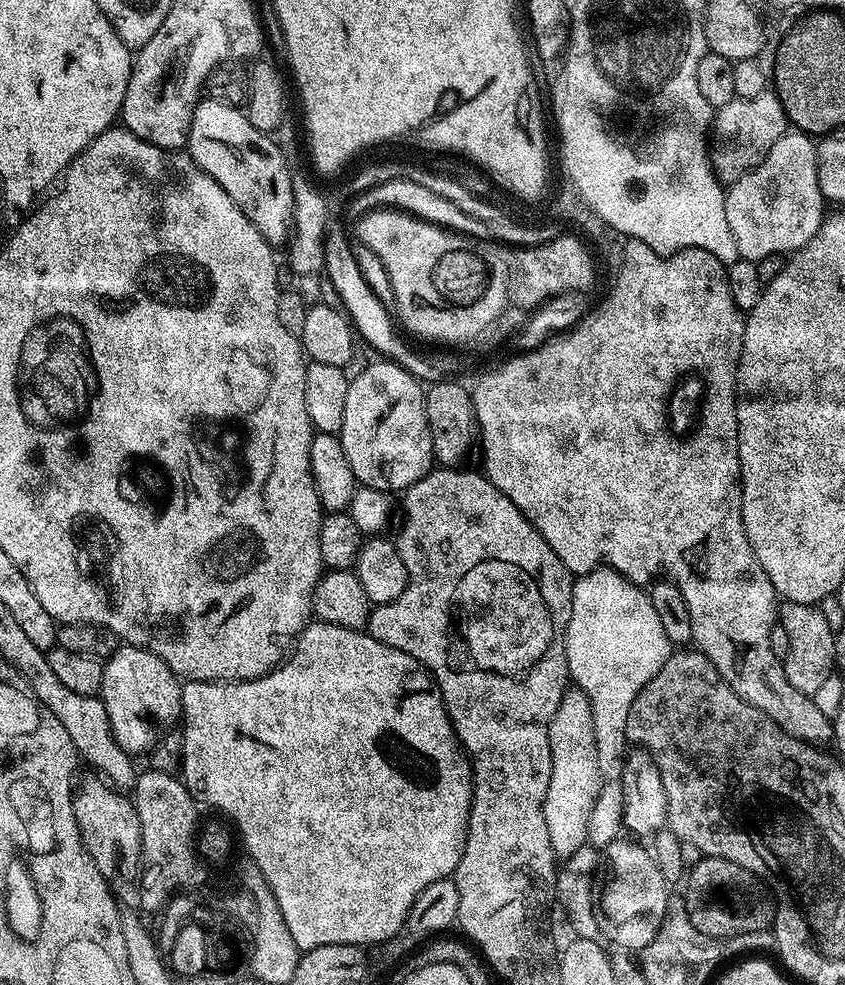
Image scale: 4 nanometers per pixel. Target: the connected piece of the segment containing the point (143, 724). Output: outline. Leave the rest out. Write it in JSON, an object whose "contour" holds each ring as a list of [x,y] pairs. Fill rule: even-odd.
{"contour":[[[121,646],[104,664],[104,677],[99,698],[103,700],[109,726],[118,746],[129,754],[136,752],[151,753],[158,743],[156,720],[168,724],[171,720],[179,721],[181,681],[153,652],[145,648]]]}

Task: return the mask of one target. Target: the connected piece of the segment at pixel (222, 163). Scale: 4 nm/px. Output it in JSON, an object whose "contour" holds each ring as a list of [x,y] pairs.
{"contour":[[[201,99],[194,110],[186,151],[203,172],[210,174],[210,178],[214,178],[214,182],[218,182],[218,186],[222,186],[222,190],[226,190],[230,198],[234,198],[238,210],[242,210],[242,214],[250,218],[258,234],[262,234],[262,238],[266,238],[269,244],[279,246],[284,239],[287,241],[293,235],[292,214],[296,210],[296,193],[292,192],[285,172],[287,160],[277,151],[273,137],[255,128],[241,109],[231,108],[217,100]]]}

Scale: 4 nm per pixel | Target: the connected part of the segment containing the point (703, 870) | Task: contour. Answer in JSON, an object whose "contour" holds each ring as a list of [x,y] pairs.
{"contour":[[[705,856],[697,864],[691,865],[686,876],[687,882],[684,905],[688,908],[690,922],[694,922],[702,934],[727,938],[743,932],[763,932],[773,919],[774,904],[765,885],[742,870],[742,866],[734,866],[734,862]]]}

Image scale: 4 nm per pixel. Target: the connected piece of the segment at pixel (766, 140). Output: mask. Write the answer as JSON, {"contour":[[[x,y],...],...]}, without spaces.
{"contour":[[[772,90],[758,94],[758,98],[734,99],[726,102],[726,106],[715,109],[708,137],[708,160],[717,180],[727,186],[742,178],[742,174],[758,166],[762,158],[770,154],[770,146],[774,146],[774,142],[778,142],[778,138],[782,138],[789,128],[788,115]]]}

